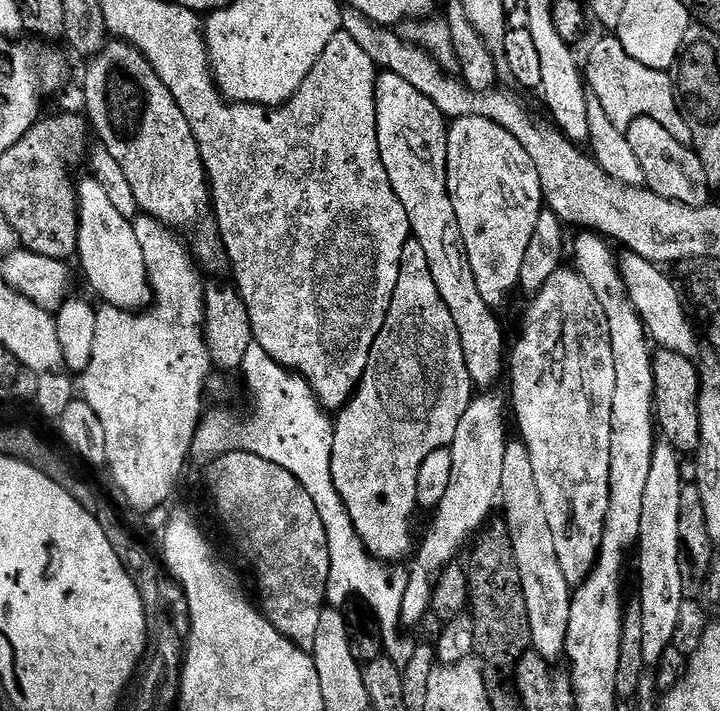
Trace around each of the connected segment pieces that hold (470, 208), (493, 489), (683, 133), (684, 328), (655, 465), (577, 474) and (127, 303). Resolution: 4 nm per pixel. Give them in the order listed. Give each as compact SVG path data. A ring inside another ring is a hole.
M467 116L461 120L452 120L448 130L448 193L454 202L454 214L458 214L464 253L468 256L474 282L478 284L478 294L482 294L482 302L486 302L493 310L500 310L507 302L508 295L517 291L522 262L530 247L530 238L534 238L534 226L538 226L544 204L538 170L534 170L530 154L522 150L514 134L486 118Z
M480 394L473 399L470 406L466 406L466 414L462 414L462 422L458 422L458 430L451 442L452 465L450 466L450 486L442 502L434 509L436 525L424 536L424 541L419 541L411 561L412 568L408 572L408 596L404 600L404 620L407 623L416 624L425 615L429 615L432 606L432 591L436 585L436 578L444 570L444 565L453 563L464 544L464 539L473 532L479 533L489 523L493 515L492 507L497 507L502 493L502 461L500 461L500 444L509 442L510 436L504 433L504 408L506 412L506 400L500 396L488 396L492 394Z
M615 36L604 38L591 48L588 64L586 60L586 84L594 99L602 102L602 110L606 110L607 117L618 126L618 130L627 133L635 120L645 116L654 118L654 122L662 122L678 142L691 145L690 126L686 126L686 118L680 112L673 77L668 72L642 66L642 62L634 62Z
M625 251L623 253L623 255L621 255L619 257L619 260L618 260L618 263L619 263L619 266L620 266L620 276L624 280L624 285L626 286L626 290L628 291L628 300L629 300L629 302L632 303L632 305L634 306L634 310L640 316L640 320L641 320L642 323L644 323L645 328L648 329L648 335L650 337L651 343L653 345L655 345L655 347L657 349L665 348L666 350L674 350L674 354L682 354L683 356L688 356L688 357L691 357L691 358L698 357L697 355L700 352L700 344L699 344L698 341L696 341L696 332L695 332L694 329L692 329L691 322L688 321L688 312L687 312L687 310L684 309L685 297L682 295L682 292L681 292L682 297L680 297L680 292L679 292L678 289L676 289L675 282L672 281L671 278L668 277L666 273L664 273L664 272L667 272L667 271L665 271L665 269L663 267L661 267L661 265L652 264L646 258L642 258L641 256L639 256L638 254L634 254L633 252Z
M663 442L657 443L654 462L650 462L650 478L646 494L642 497L642 526L638 541L640 552L640 592L642 602L642 658L645 665L656 666L663 661L666 650L673 647L676 631L680 628L680 607L686 604L682 594L682 566L680 565L680 539L678 538L678 513L682 511L682 490L685 481L680 478L681 453Z
M568 266L550 274L550 282L531 300L532 305L524 312L520 337L510 348L510 408L516 411L519 439L523 440L526 450L530 450L534 462L534 478L554 533L558 564L562 566L562 574L566 574L568 585L579 586L596 566L610 506L610 418L616 381L610 326L602 302L598 302L598 294L590 290L590 282Z
M94 178L79 181L78 211L78 261L88 284L104 299L105 305L129 310L144 310L154 299L152 286L148 282L146 258L142 258L142 246L138 246L135 223L118 214L106 195L104 187Z

